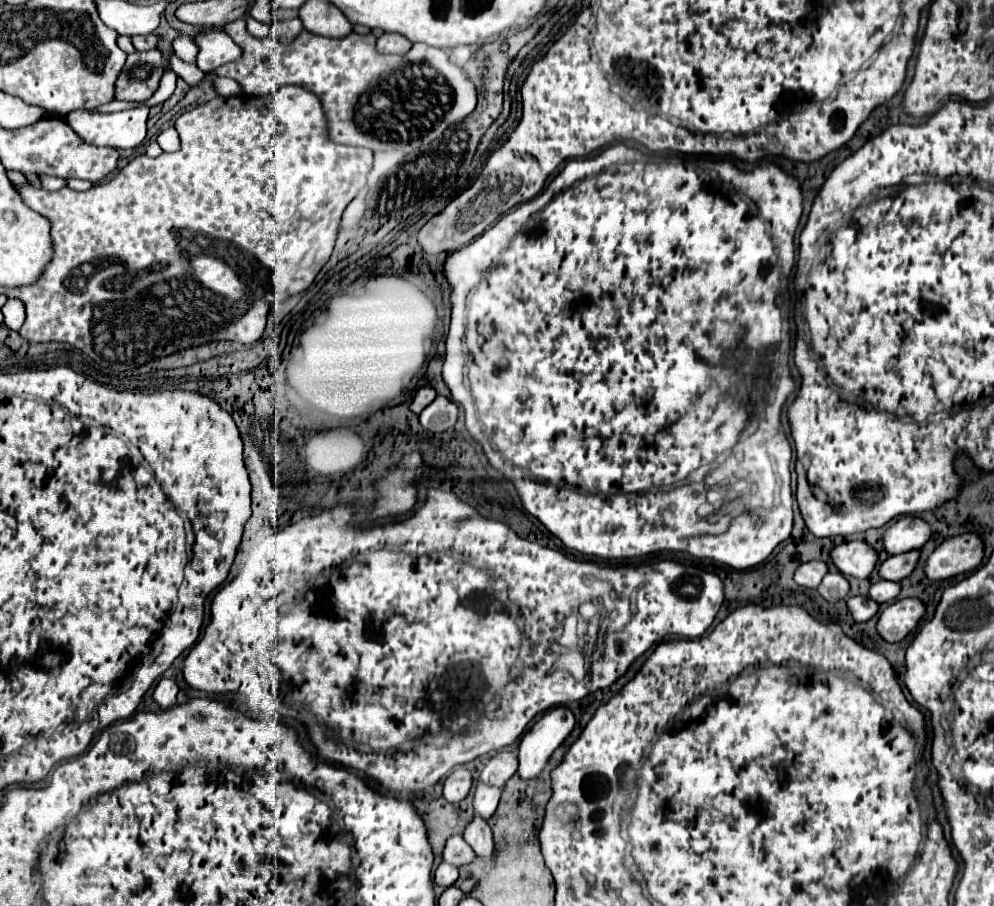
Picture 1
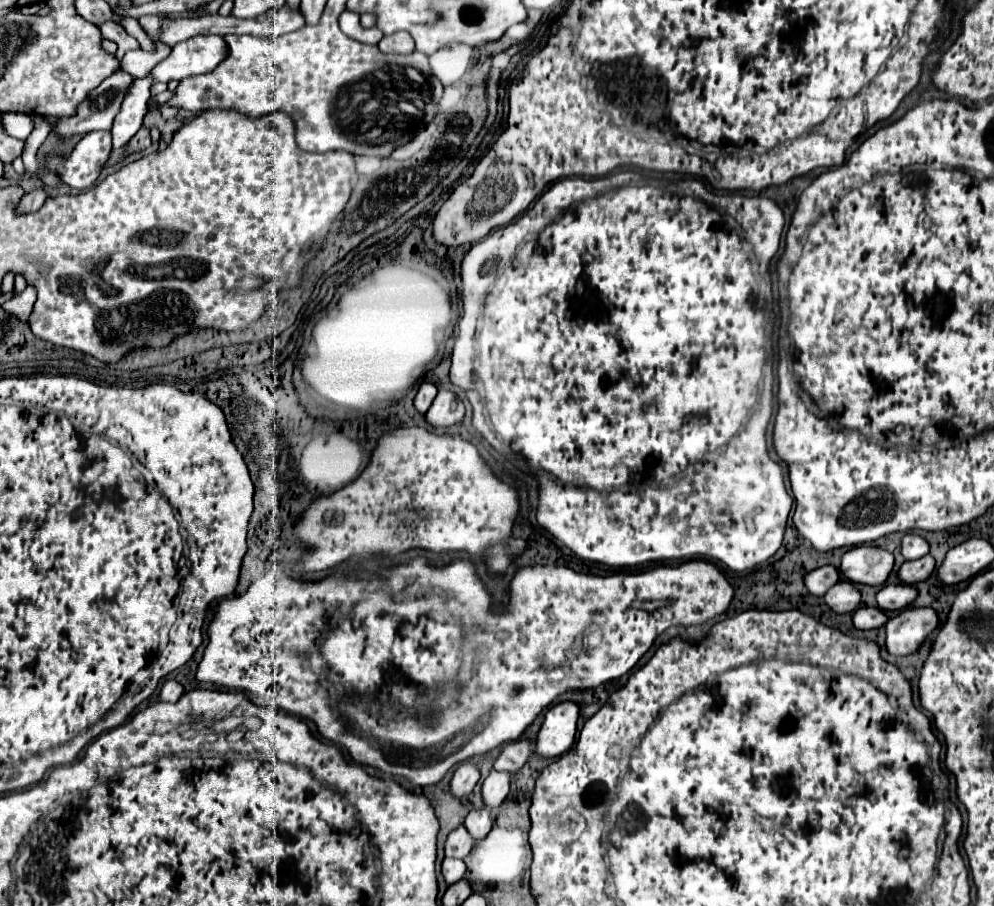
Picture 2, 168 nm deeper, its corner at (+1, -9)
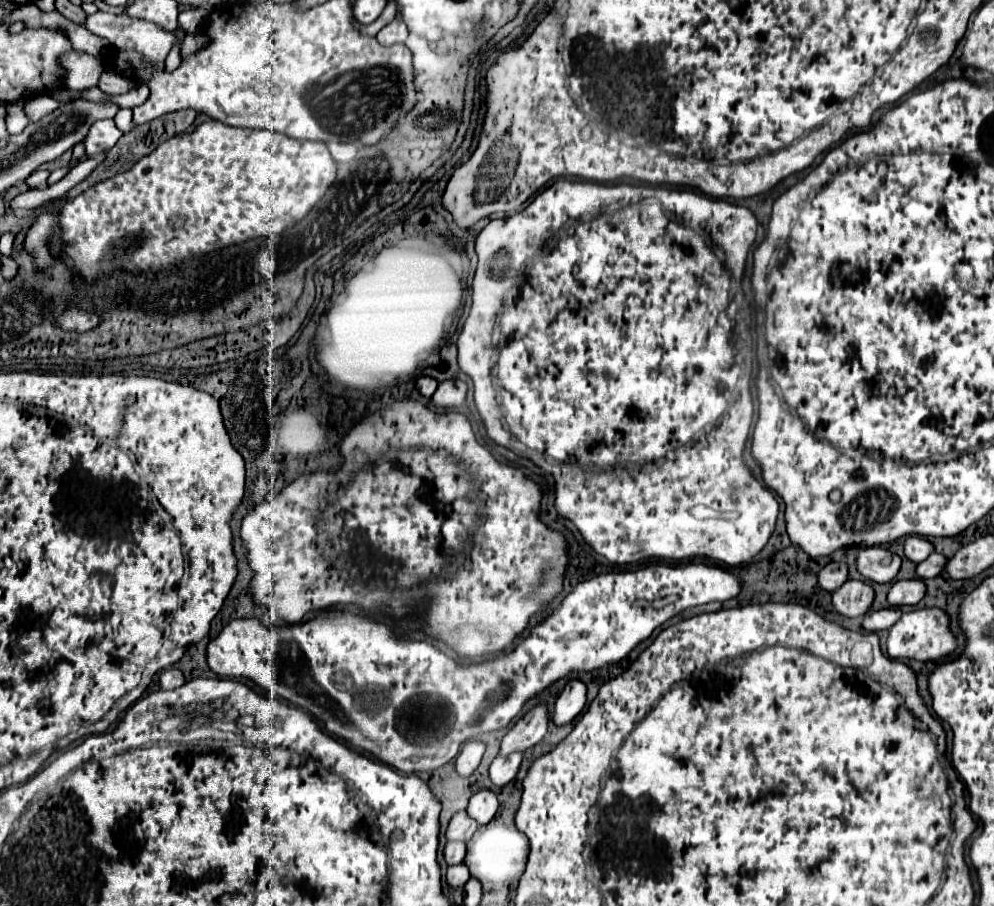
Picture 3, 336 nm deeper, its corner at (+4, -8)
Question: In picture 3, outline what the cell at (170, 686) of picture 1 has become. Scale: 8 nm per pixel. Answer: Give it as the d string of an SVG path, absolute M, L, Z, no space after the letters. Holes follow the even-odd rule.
M168 669L160 675L160 687L162 689L178 689L184 685L184 675L178 669Z

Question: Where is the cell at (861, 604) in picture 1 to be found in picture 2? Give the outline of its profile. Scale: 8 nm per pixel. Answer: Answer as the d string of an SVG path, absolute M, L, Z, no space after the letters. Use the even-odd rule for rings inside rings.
M859 608L853 612L853 624L859 630L871 630L871 628L881 628L887 622L887 614L879 608Z

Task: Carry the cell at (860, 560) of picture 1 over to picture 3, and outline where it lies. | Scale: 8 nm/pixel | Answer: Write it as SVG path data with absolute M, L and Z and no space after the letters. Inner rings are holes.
M864 547L856 557L858 573L874 583L890 583L896 577L900 563L902 559L884 547Z

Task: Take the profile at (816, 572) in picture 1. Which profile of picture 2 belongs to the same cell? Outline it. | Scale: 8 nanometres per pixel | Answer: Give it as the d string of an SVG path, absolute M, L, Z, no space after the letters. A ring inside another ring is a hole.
M821 566L805 576L805 586L811 594L823 596L833 584L839 582L839 570L835 566Z

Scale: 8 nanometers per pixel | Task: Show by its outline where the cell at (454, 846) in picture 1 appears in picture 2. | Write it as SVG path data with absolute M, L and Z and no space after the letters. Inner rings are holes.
M461 824L457 826L445 842L445 856L453 856L453 858L465 858L473 848L473 838L467 832L467 828Z

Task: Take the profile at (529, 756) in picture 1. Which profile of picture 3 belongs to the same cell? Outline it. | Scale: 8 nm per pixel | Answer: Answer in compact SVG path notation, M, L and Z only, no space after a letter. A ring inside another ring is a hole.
M572 679L564 691L560 693L560 697L554 703L554 711L552 711L552 723L556 727L564 727L568 725L574 717L580 715L580 711L586 705L586 687L584 683Z

